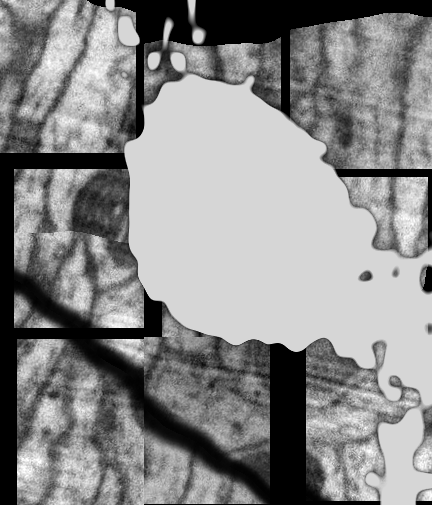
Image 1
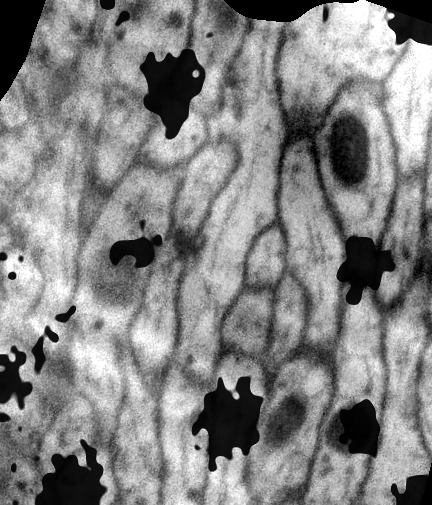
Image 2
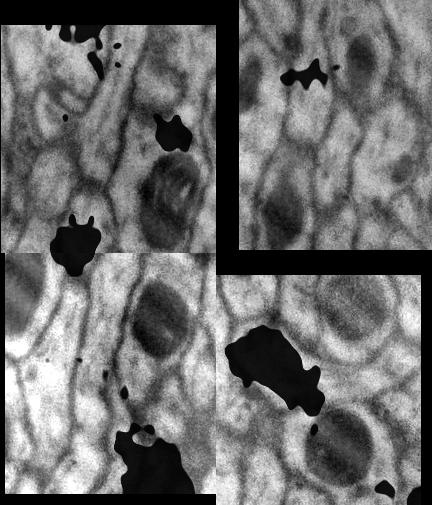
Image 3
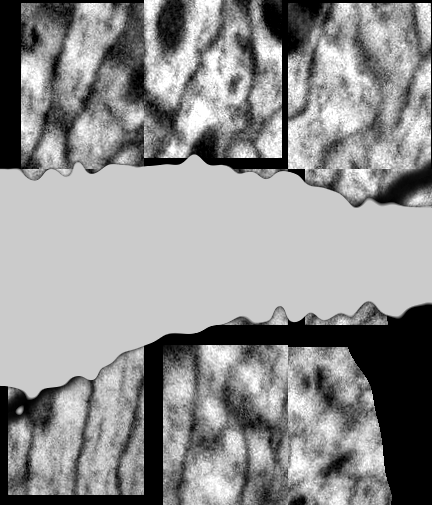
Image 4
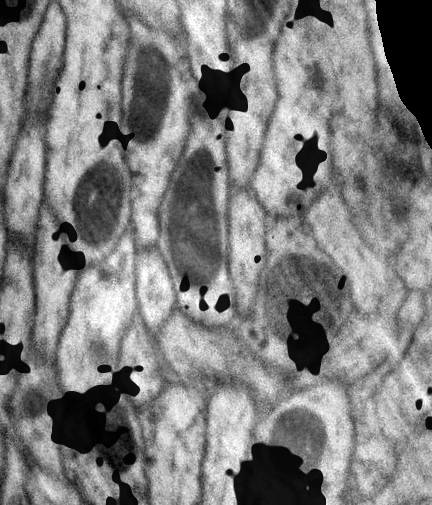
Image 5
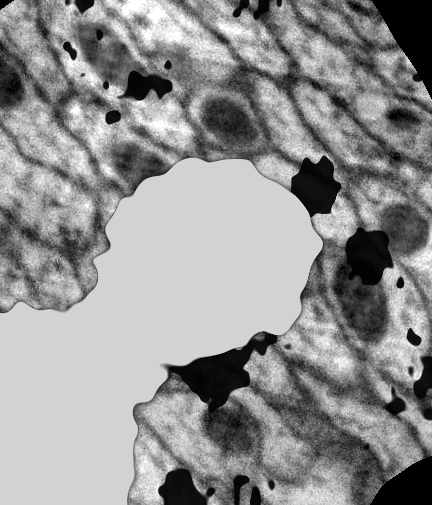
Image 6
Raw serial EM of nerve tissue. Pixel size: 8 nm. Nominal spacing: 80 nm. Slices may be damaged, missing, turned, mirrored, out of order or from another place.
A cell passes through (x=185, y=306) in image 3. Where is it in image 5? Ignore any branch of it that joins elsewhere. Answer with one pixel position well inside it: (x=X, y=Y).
(x=101, y=310)

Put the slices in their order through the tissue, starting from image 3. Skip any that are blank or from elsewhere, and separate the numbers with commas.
3, 1, 5, 6, 4, 2

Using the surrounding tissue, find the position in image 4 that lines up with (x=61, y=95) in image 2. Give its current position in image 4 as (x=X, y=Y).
(x=407, y=160)

